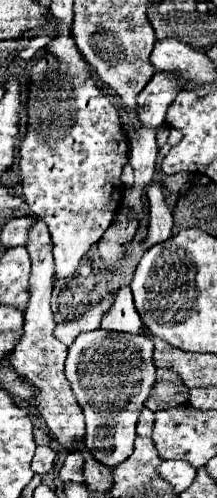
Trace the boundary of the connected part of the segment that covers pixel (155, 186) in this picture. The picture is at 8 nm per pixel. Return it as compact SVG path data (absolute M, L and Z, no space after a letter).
M153 181L147 187L147 199L149 199L149 229L147 229L147 237L143 239L143 247L151 249L153 245L167 241L171 237L173 213L165 203L163 183Z

